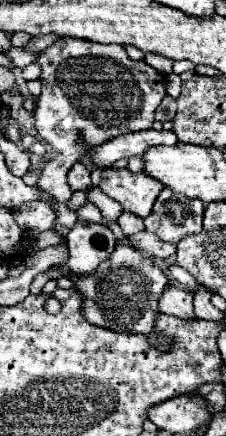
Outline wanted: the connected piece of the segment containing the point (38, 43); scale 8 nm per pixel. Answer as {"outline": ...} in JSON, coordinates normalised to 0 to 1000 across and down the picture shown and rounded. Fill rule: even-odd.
{"outline":[[[186,80],[186,85],[142,85],[115,103],[106,103],[106,112],[115,117],[142,117],[142,122],[177,122],[177,117],[195,117],[212,103],[230,103],[248,89],[265,89],[265,85],[248,85],[248,80]]]}

